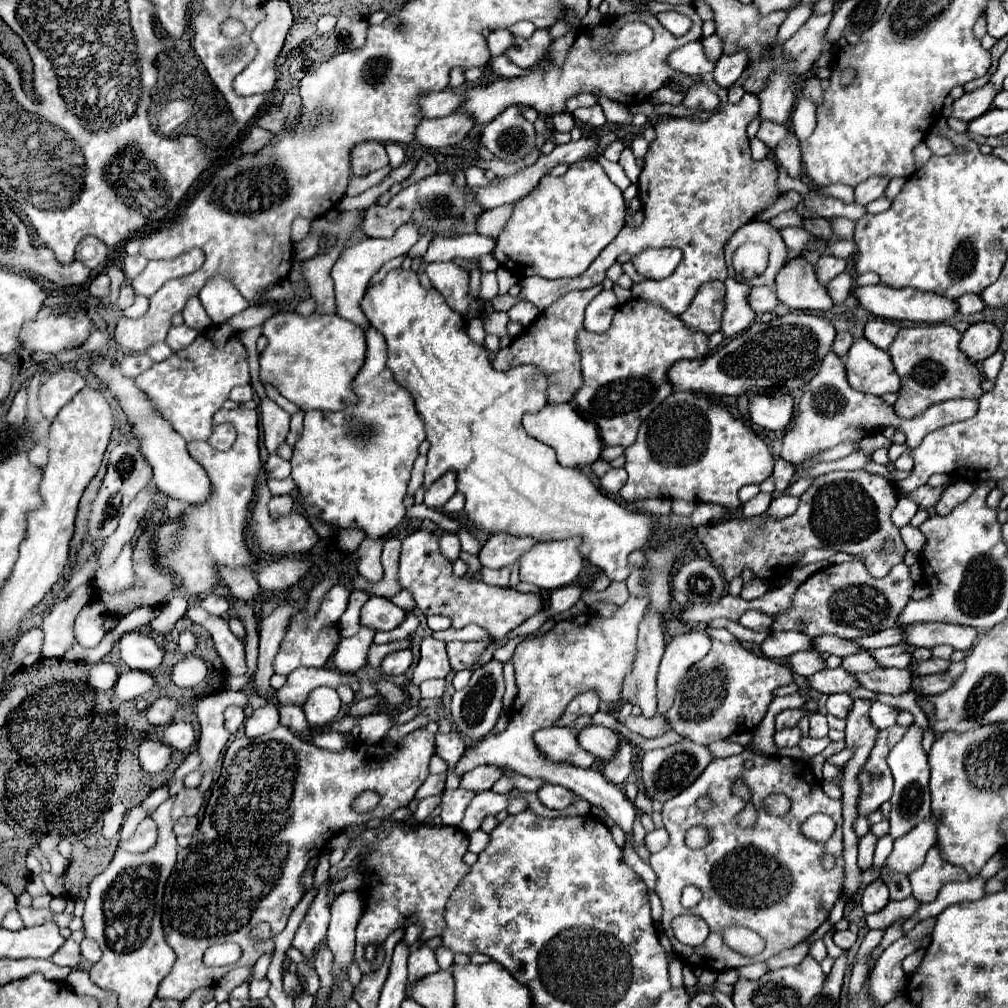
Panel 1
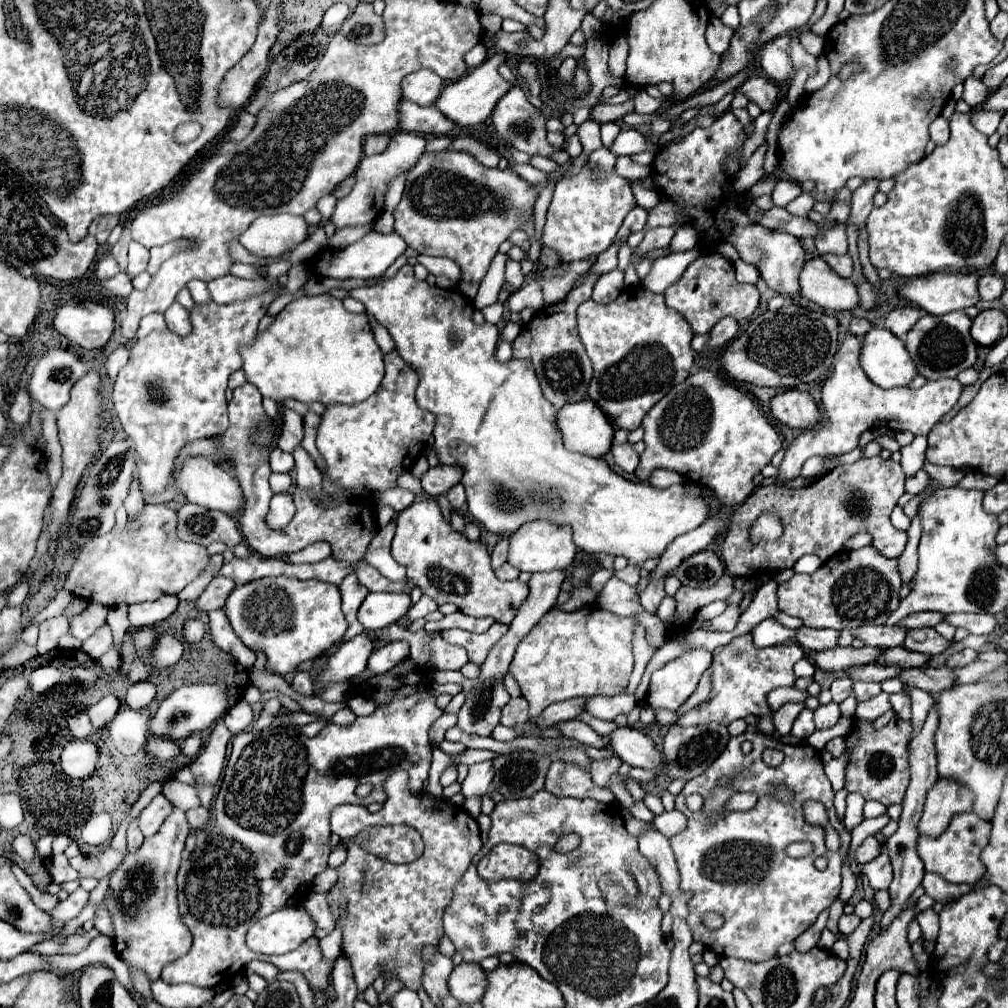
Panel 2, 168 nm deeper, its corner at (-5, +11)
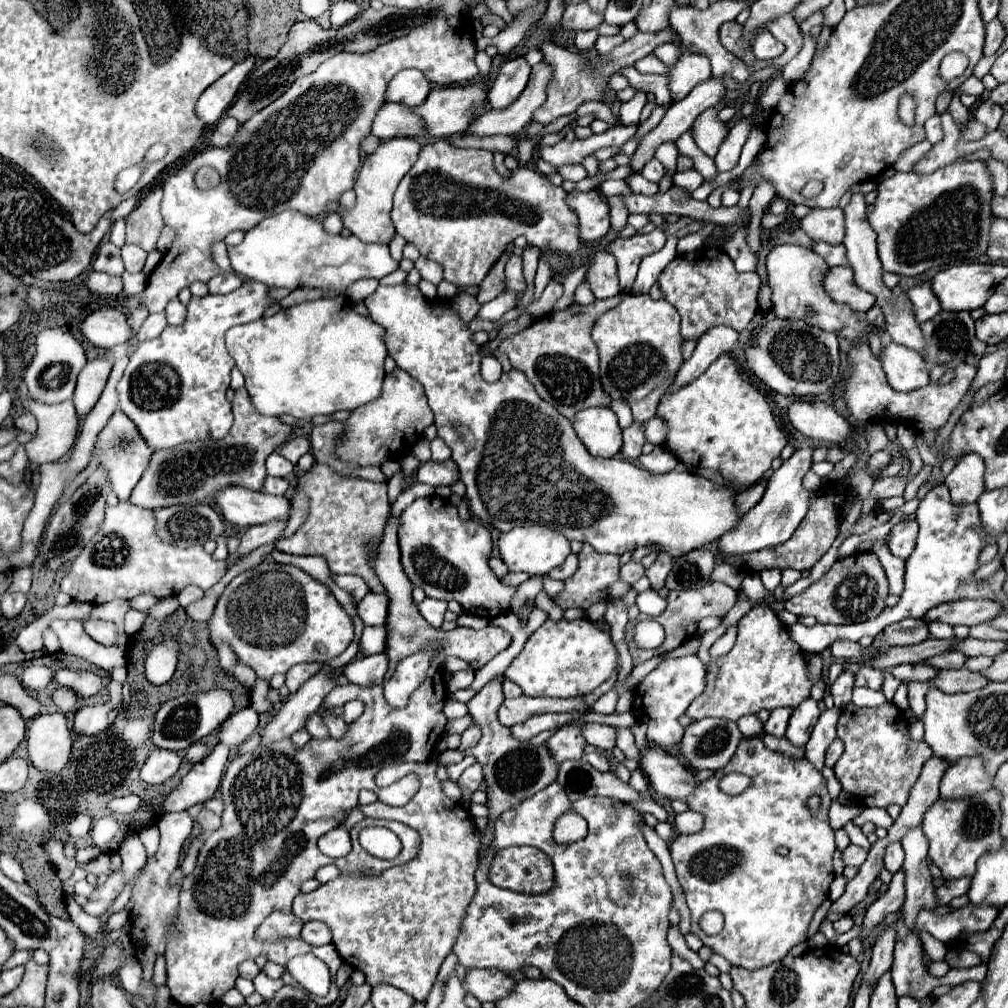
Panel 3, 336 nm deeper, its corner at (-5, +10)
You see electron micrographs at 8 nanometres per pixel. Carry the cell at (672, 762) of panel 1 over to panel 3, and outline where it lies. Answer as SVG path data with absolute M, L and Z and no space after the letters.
M705 718L689 724L679 742L681 760L689 770L719 770L731 756L743 734L735 722Z

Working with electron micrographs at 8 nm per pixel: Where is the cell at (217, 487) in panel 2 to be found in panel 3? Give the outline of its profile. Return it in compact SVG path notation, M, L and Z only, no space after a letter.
M227 486L213 494L213 504L223 512L225 520L237 526L253 526L271 520L289 518L289 500L285 496L271 496L253 492L241 486Z

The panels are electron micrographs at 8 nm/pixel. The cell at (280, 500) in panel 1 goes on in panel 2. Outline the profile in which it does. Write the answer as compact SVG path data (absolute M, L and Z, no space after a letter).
M279 493L279 495L273 495L273 499L271 499L271 509L265 517L265 523L271 529L281 531L289 525L293 515L295 515L295 503L293 503L291 493Z

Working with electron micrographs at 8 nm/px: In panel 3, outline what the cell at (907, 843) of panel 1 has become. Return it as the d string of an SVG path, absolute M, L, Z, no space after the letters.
M961 758L955 766L949 766L939 784L941 800L961 800L983 794L993 786L993 780L987 778L979 758Z

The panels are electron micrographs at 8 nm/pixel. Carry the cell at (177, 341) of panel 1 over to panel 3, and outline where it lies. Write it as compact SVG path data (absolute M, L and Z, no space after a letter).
M175 298L175 300L171 300L171 302L167 304L165 314L167 314L167 322L169 322L171 326L179 326L179 324L183 324L183 322L185 322L187 308L179 302L179 298Z

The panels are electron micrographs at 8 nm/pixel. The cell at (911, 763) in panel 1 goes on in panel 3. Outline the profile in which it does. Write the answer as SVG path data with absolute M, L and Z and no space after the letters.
M907 682L907 688L909 688L909 708L913 710L917 718L921 718L925 712L925 696L929 692L929 684L927 682Z

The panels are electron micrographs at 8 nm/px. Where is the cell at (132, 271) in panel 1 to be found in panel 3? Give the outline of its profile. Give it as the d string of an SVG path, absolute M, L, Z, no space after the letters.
M125 244L121 248L121 256L123 256L127 272L141 272L145 258L147 258L147 252L135 244Z

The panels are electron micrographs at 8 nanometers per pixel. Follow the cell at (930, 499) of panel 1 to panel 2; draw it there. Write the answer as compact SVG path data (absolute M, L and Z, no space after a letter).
M921 469L913 477L905 479L905 491L911 493L911 495L917 495L917 493L921 493L927 487L927 483L929 483L929 475Z

